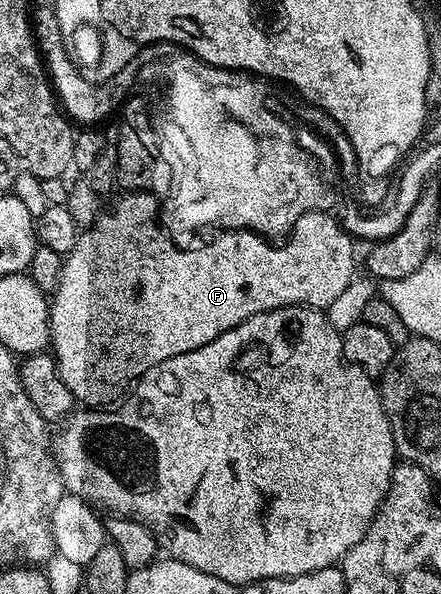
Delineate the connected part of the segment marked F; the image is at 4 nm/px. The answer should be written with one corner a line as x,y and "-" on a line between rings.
130,190
122,196
114,205
103,211
93,225
77,237
77,244
70,252
66,253
62,262
62,273
58,279
58,285
53,288
53,296
50,300
50,342
52,355
58,361
58,373
73,394
75,401
84,403
86,406
106,406
113,396
118,396
126,387
131,387
135,378
141,377
150,368
168,358
176,358
176,354
188,354
208,342
212,342
220,334
240,326
248,318
252,318
261,312
271,312
277,308
288,308
292,304
300,304
317,308
319,310
329,309
329,304
334,304
346,292
350,279
354,276
354,245
349,232
337,219
330,217
323,210
315,210
304,214
304,218
298,221
296,234
289,237
290,244
283,248
273,248
269,239
263,238
256,232
232,232
223,231
211,244
203,248
190,248
191,246
179,246
170,239
160,223
160,203
150,190

